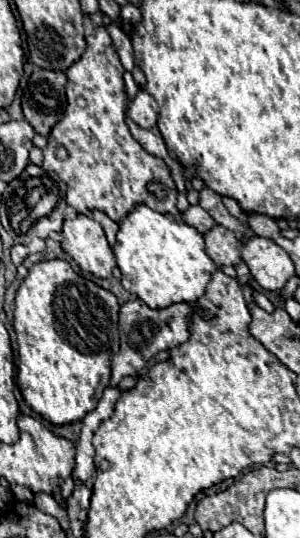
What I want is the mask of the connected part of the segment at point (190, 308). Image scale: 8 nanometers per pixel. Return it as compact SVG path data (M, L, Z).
M134 298L134 300L126 302L120 308L120 322L118 322L120 352L112 358L112 380L110 380L110 386L116 388L124 376L142 374L146 364L148 364L148 360L154 354L158 354L160 350L174 348L174 346L186 342L190 338L190 320L192 320L194 312L200 312L204 320L212 318L212 314L208 310L204 310L202 306L198 306L196 302L180 302L180 304L172 304L168 308L162 308L162 310L148 308L144 302L140 302L140 298Z

